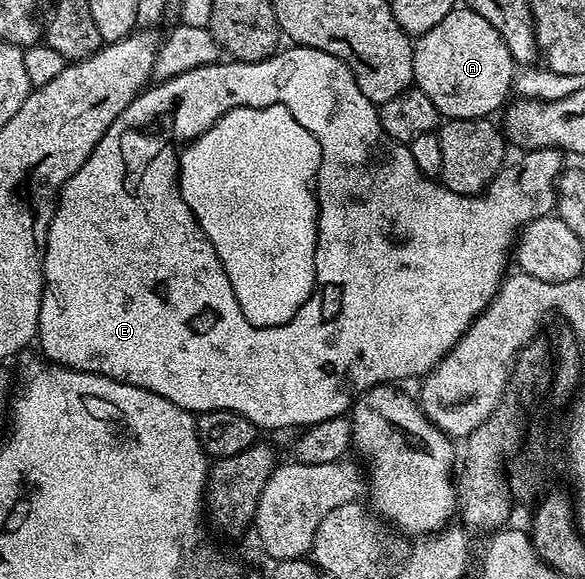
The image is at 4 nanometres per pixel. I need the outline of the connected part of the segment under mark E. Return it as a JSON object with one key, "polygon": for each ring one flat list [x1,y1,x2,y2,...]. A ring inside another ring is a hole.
{"polygon":[[288,46,283,50,277,51,276,55,263,60,262,62,242,62,241,60,232,60,231,62,217,62,214,64,203,64,201,68,188,70,186,74,178,74,169,80,159,81,156,88,149,87,147,90,140,93,139,96,130,102,130,106,126,106,126,110,122,110,122,114,118,114,118,118,110,126,110,130,106,130,106,134,98,142,98,146,90,154,90,158,86,158,86,162,76,173,71,176,64,187,60,189,59,197,54,205,52,213,52,221,48,227,48,244,44,247,44,297,42,298,42,306,40,307,40,330,38,333,38,345,45,357,51,363,60,365,61,368,67,368,73,372,94,372,98,376,109,376,111,380,121,380,124,384,133,384,139,388,145,388,147,392,158,394,162,398,166,398,170,402,177,404,179,408,185,408,188,412,199,414,209,412,217,408,218,410,230,410,242,414,246,418,250,418,250,422,256,424,257,429,264,428,298,428,297,430,305,430,311,426,324,423,328,419,343,417,345,413,351,409,356,397,364,392,369,392,370,389,377,386,388,386,392,380,408,380,411,376,424,378,437,363,452,347,458,343,463,334,476,320,476,317,483,313,484,309,495,297,496,291,500,288,506,277,506,273,510,268,510,257,514,252,514,245,525,224,534,222,538,218,549,215,557,207,557,181,562,172,566,168,565,153,559,148,534,148,523,153,524,157,517,162,516,165,505,166,500,169,500,173,492,179,490,186,481,195,478,196,463,196,462,194,454,194,448,188,444,187,443,183,437,182,435,179,429,178,423,172,418,170,418,166,414,162,414,158,410,154,407,144,397,144,389,140,388,136,382,130,382,122,377,105,372,104,366,94,362,94,362,90,358,90,358,82,354,82,354,74,343,64,338,58,334,58,330,54,326,54,322,50,314,50,313,48,302,48,299,46],[271,104,281,104,286,106,286,110,290,110,290,114,294,114,294,118,298,118,298,122,302,122,302,126,306,126,306,130,310,130,310,134,314,134,314,138,318,138,320,143,320,171,318,173,318,231,314,236,314,267,316,270,317,285,310,299,304,303,298,310,298,314,294,314,294,318,290,322,286,322,277,328,256,328,250,322,246,322,246,318,242,314,242,310,238,306,238,298,234,298,234,290,230,286,230,278,226,278,226,270,222,266,222,262,218,258,218,254,214,250,214,246,206,238,206,234,200,228,200,223,196,221,194,213,188,209,183,198,178,195,178,147,187,145,189,142,199,138,204,131,210,126,214,126,218,122,220,116,225,116,228,113,230,106,237,108,265,108]]}

